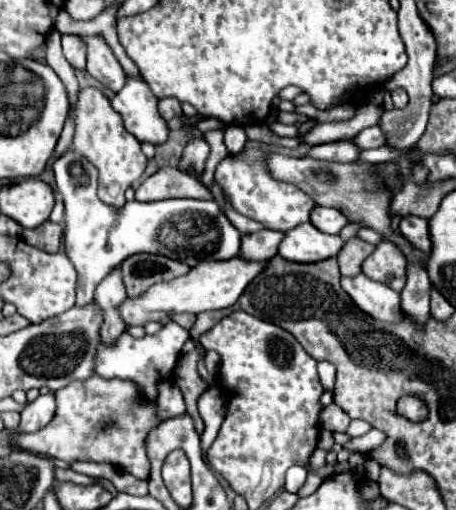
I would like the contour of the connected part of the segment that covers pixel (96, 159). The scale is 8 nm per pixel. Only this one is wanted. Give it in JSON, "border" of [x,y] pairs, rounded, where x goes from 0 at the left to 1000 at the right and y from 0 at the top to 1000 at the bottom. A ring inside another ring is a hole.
{"border":[[[213,173],[173,176],[151,231],[164,239],[156,294],[191,310],[217,333],[217,388],[230,400],[270,404],[274,373],[318,337],[322,325],[322,306],[309,298],[305,275],[274,255],[261,220],[252,220],[243,196]]]}

